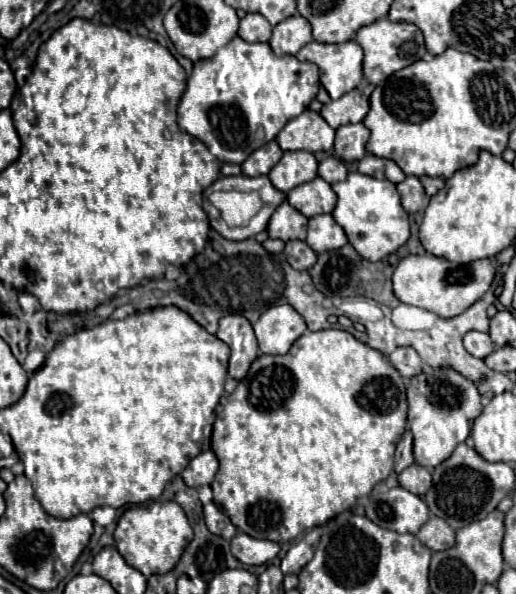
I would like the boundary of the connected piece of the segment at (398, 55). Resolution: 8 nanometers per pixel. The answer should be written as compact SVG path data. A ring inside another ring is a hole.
M381 18L369 26L363 26L357 32L357 44L363 48L365 58L363 58L363 76L369 84L379 84L383 82L387 76L407 68L409 64L421 60L427 56L425 44L423 44L423 36L419 32L417 26L413 24L405 24L405 22L391 22L387 18Z

